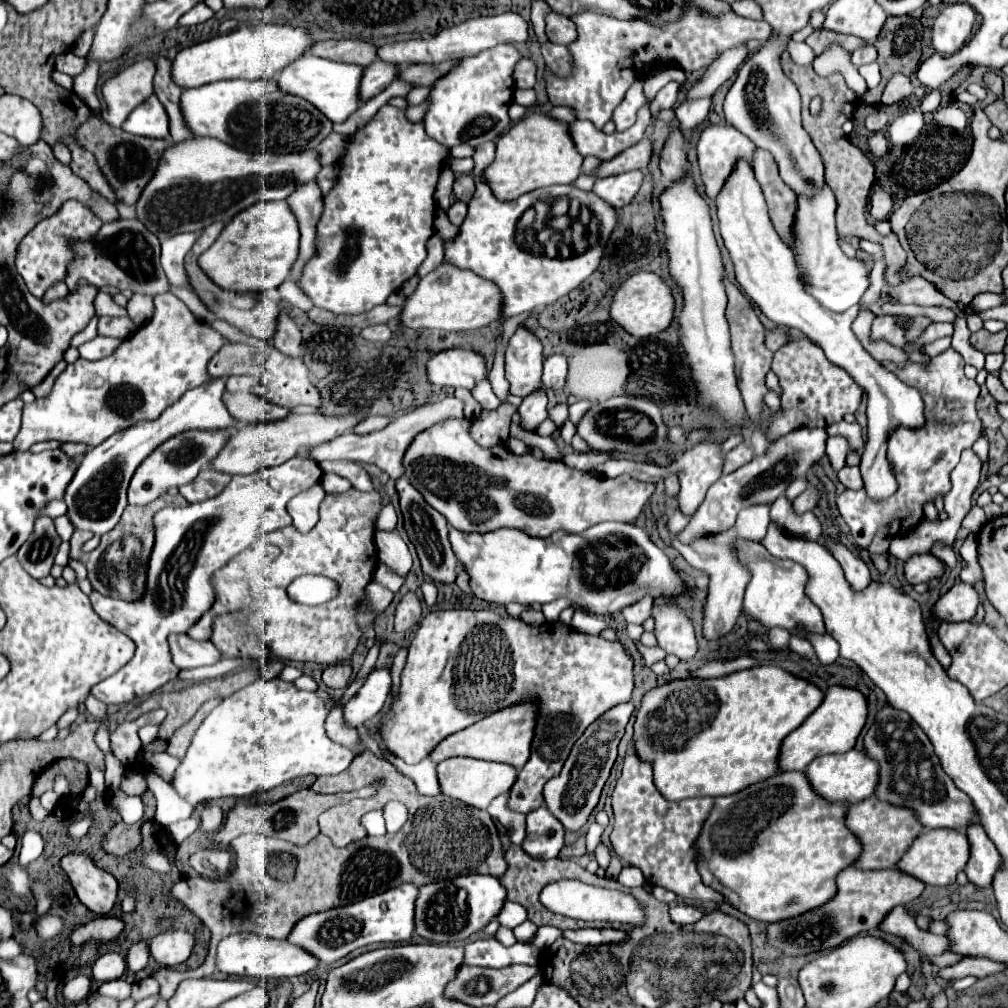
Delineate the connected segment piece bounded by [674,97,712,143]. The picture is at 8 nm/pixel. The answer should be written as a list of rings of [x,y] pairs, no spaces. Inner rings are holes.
[[[702,97],[702,99],[684,99],[674,107],[674,113],[676,113],[676,119],[680,121],[680,131],[686,143],[692,139],[694,129],[706,119],[710,105],[712,105],[712,99]]]

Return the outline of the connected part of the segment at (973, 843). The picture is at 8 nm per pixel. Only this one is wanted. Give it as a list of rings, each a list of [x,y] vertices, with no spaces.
[[[972,823],[964,829],[970,843],[970,859],[964,867],[968,879],[978,887],[990,887],[994,873],[1002,865],[1002,857],[994,843],[988,839],[980,823]]]

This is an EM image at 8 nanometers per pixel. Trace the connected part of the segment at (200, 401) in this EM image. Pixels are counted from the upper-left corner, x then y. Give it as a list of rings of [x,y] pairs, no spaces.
[[[212,379],[184,393],[158,419],[130,425],[128,429],[118,431],[100,445],[92,447],[78,465],[78,471],[72,483],[68,485],[64,497],[68,505],[68,517],[74,523],[74,527],[88,529],[94,535],[104,535],[110,529],[114,529],[114,525],[120,521],[124,507],[128,505],[126,489],[134,471],[156,447],[160,447],[170,437],[180,435],[184,431],[220,431],[220,429],[226,431],[236,427],[234,417],[228,413],[222,401],[222,393],[224,393],[224,379]]]

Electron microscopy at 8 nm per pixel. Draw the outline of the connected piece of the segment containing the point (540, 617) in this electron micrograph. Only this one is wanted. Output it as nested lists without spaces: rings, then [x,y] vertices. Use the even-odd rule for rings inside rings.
[[[526,609],[520,613],[520,619],[530,625],[542,625],[545,623],[545,617],[542,611],[534,611],[534,609]]]

